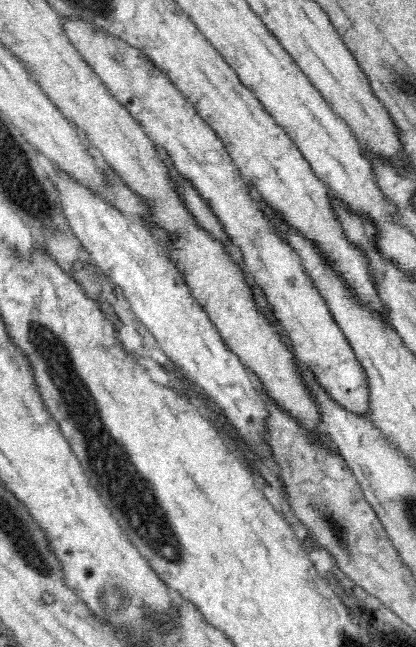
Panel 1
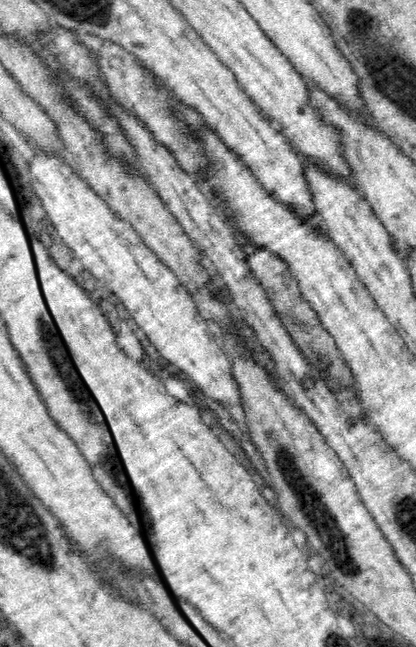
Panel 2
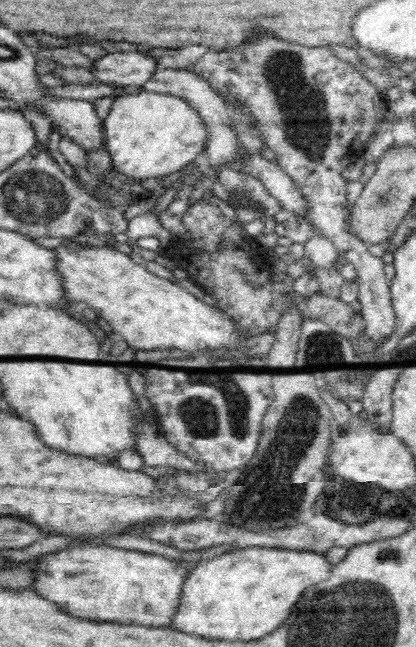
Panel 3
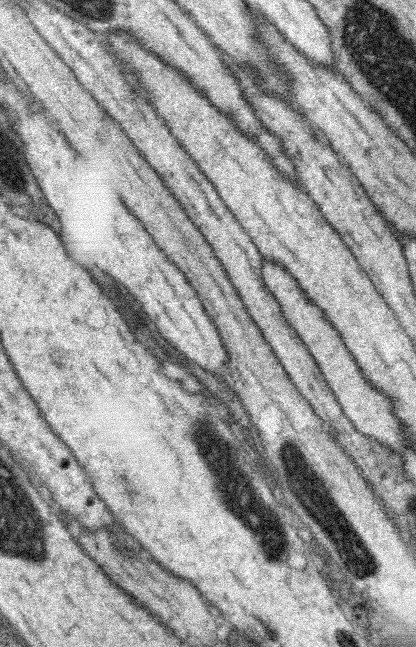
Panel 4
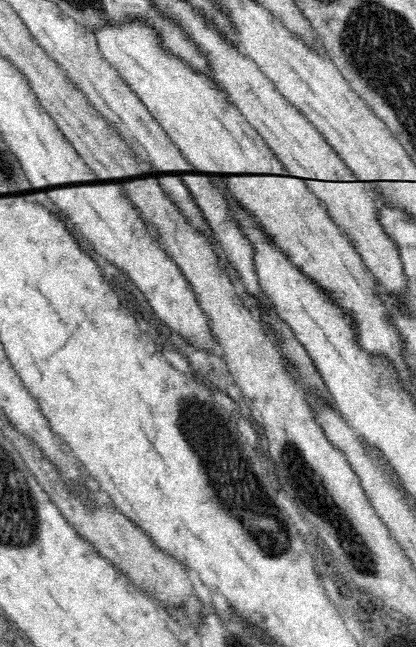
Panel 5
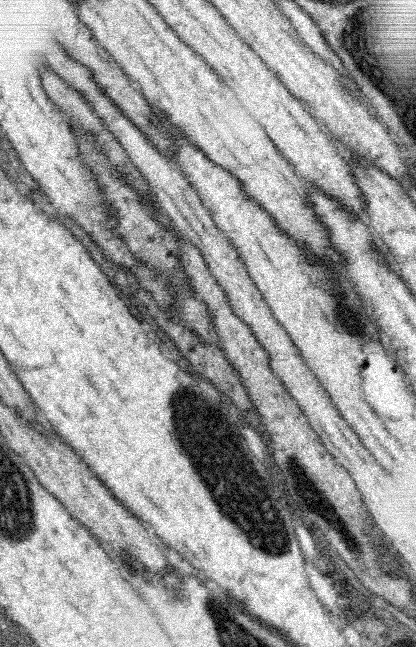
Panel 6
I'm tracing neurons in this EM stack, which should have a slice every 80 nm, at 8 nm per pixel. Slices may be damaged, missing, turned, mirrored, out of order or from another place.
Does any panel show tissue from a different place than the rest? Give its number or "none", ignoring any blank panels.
3

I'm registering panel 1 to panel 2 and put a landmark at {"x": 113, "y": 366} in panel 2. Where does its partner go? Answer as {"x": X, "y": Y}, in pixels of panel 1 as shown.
{"x": 120, "y": 362}

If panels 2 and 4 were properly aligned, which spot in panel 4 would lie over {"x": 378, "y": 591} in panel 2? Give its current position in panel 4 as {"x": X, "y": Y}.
{"x": 388, "y": 586}

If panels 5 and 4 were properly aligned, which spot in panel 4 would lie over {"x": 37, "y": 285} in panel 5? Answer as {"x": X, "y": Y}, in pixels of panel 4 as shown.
{"x": 38, "y": 291}

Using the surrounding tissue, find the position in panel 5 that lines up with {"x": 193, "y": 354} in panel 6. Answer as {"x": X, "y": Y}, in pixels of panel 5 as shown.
{"x": 192, "y": 348}

